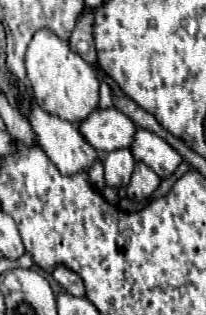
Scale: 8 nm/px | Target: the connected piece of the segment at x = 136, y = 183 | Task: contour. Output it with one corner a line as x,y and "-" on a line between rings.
137,162
135,164
135,170
133,170
133,176
131,176
131,182
127,186
127,196
131,200
145,200
149,198
157,186
159,186
161,178
155,176
155,172
151,172
151,168
147,168
147,164
143,162

